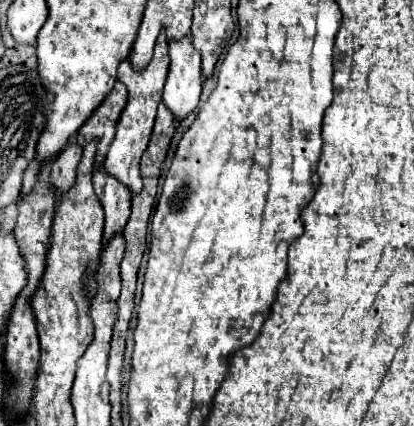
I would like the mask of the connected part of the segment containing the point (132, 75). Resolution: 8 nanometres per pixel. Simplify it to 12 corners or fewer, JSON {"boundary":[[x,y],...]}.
{"boundary":[[160,33],[152,61],[118,65],[128,105],[104,167],[142,189],[140,157],[148,147],[168,73],[168,41]]}

